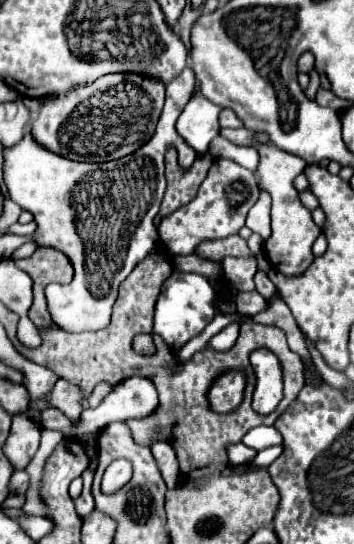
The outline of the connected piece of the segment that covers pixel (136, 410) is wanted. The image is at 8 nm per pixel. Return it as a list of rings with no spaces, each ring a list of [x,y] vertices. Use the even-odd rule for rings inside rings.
[[[131,377],[127,381],[121,381],[113,393],[109,393],[99,407],[95,409],[85,409],[85,413],[81,413],[79,417],[79,423],[75,427],[71,427],[71,421],[61,415],[61,411],[57,409],[45,409],[41,413],[43,417],[43,427],[49,427],[49,429],[59,429],[65,433],[65,437],[75,437],[75,439],[81,439],[83,435],[97,435],[103,427],[107,427],[109,423],[113,421],[125,421],[125,419],[143,418],[151,414],[158,406],[158,393],[153,387],[153,383],[149,379],[143,379],[143,377]]]

